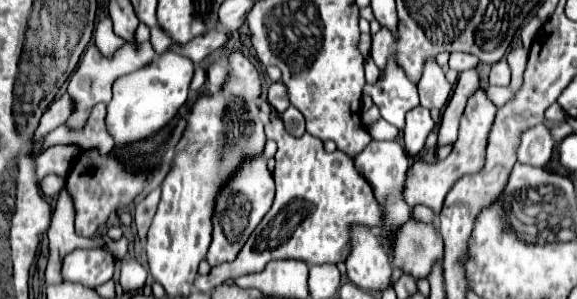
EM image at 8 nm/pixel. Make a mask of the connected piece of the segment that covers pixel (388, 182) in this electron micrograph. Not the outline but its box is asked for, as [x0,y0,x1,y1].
[355,141,409,237]

